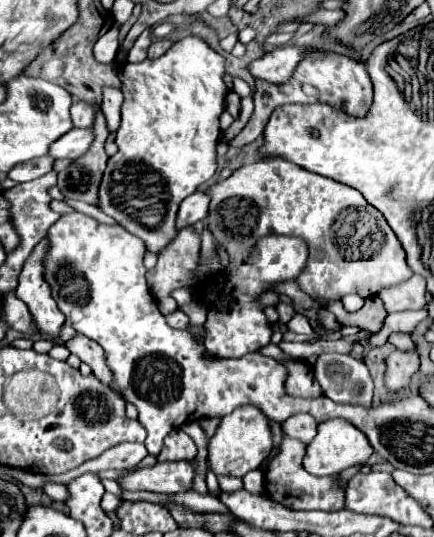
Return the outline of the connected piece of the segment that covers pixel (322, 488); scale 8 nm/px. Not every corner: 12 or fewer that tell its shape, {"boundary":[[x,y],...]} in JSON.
{"boundary":[[285,433],[265,465],[271,501],[293,511],[339,511],[345,485],[309,475],[305,443]]}

